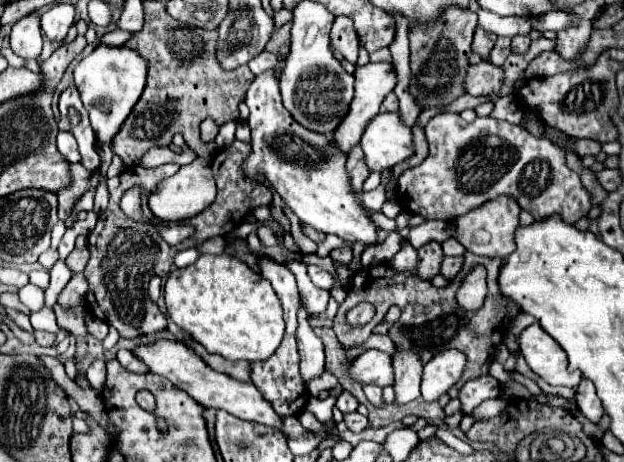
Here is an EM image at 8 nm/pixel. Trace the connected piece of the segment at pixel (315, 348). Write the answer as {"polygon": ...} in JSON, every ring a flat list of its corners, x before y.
{"polygon":[[300,301,296,339,298,339,298,353,300,353,300,373,304,381,310,381,324,371,324,345,320,337,314,335,314,329,310,327,308,319,310,313]]}

